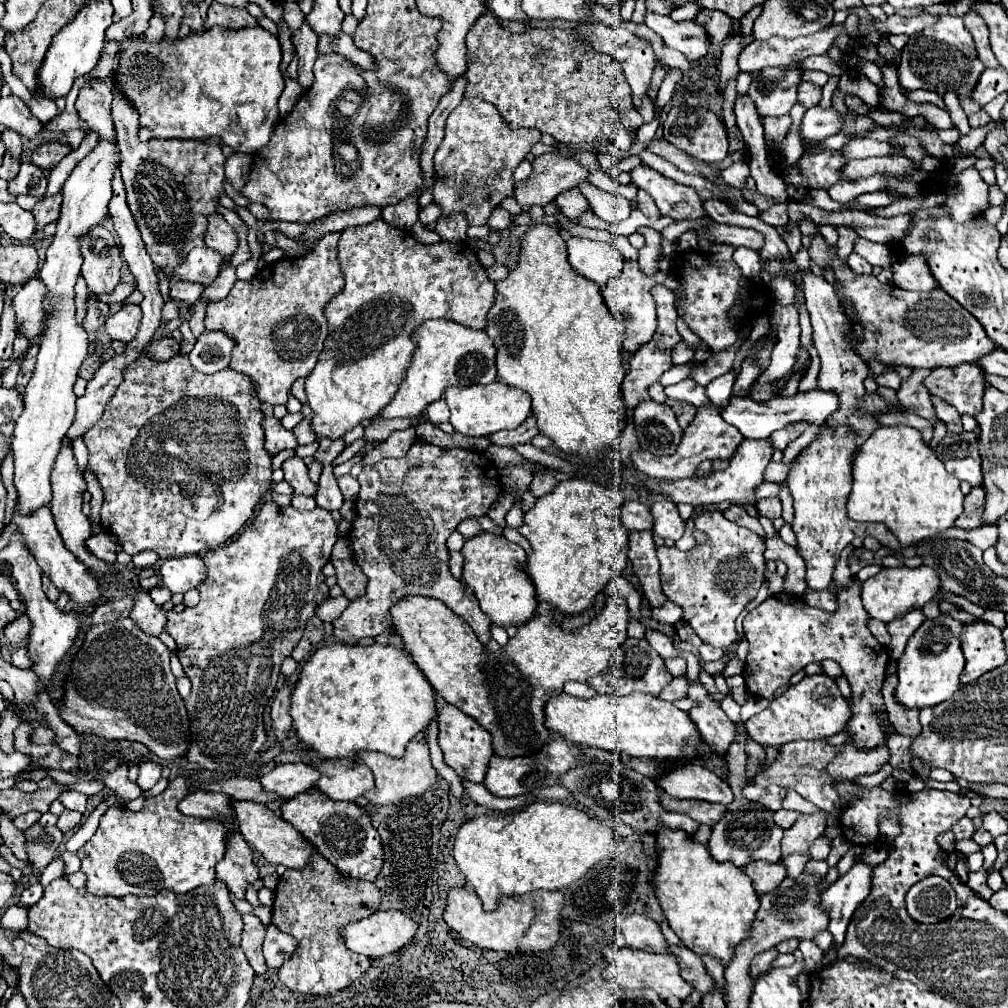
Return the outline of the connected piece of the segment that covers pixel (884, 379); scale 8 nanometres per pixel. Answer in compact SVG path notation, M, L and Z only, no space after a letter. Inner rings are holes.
M891 369L891 371L887 371L887 373L883 373L883 375L879 375L879 377L875 377L875 381L877 381L877 385L883 385L883 387L891 387L891 389L899 389L899 385L901 385L901 377Z

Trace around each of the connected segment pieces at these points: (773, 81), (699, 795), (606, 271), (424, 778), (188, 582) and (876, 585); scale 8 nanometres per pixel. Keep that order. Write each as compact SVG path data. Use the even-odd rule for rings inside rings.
M789 63L785 67L763 67L753 77L749 95L757 105L761 117L787 115L797 101L797 87L801 83L803 67Z
M677 765L661 775L659 787L677 799L699 799L721 805L733 801L731 787L703 765Z
M569 237L567 247L573 269L599 287L605 287L605 283L619 277L623 271L623 255L609 243Z
M415 739L409 741L407 751L401 759L385 757L383 753L369 753L369 751L359 751L357 759L363 761L375 775L375 787L363 793L363 797L375 805L387 805L387 803L401 801L411 795L421 795L437 781L437 771L431 767L431 759L429 759L429 747Z
M199 555L175 557L163 561L159 575L171 593L185 593L197 589L207 579L207 567Z
M883 567L875 577L867 579L861 585L861 601L863 601L863 607L869 613L869 617L889 623L893 619L903 617L905 613L909 613L913 609L921 609L927 601L931 601L935 597L937 591L939 591L937 573L931 567L915 567L915 569L909 569L909 567L887 569L887 567Z

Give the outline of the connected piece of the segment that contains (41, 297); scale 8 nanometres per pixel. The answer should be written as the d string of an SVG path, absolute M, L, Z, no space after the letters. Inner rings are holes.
M37 277L31 279L15 297L13 297L13 307L17 313L17 323L19 323L19 333L27 335L27 339L37 337L43 327L45 327L45 297L47 297L47 287L45 283Z

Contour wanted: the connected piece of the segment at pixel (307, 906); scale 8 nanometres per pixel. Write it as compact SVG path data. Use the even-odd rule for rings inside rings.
M313 853L305 869L287 869L279 877L275 889L273 923L299 941L297 955L293 955L293 959L279 969L279 979L291 991L305 995L331 995L339 989L345 989L371 965L369 957L349 951L345 943L341 943L341 937L337 937L337 931L349 921L357 921L375 913L381 893L377 891L375 883L345 879L333 869L335 867L319 853Z

